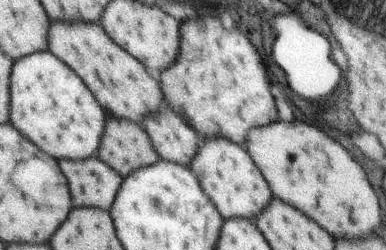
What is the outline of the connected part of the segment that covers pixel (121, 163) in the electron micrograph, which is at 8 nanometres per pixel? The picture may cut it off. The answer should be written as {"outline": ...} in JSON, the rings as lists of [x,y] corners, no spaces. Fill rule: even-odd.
{"outline":[[[107,116],[104,137],[96,157],[124,178],[160,159],[150,134],[143,126],[128,120],[116,120],[113,116]]]}

